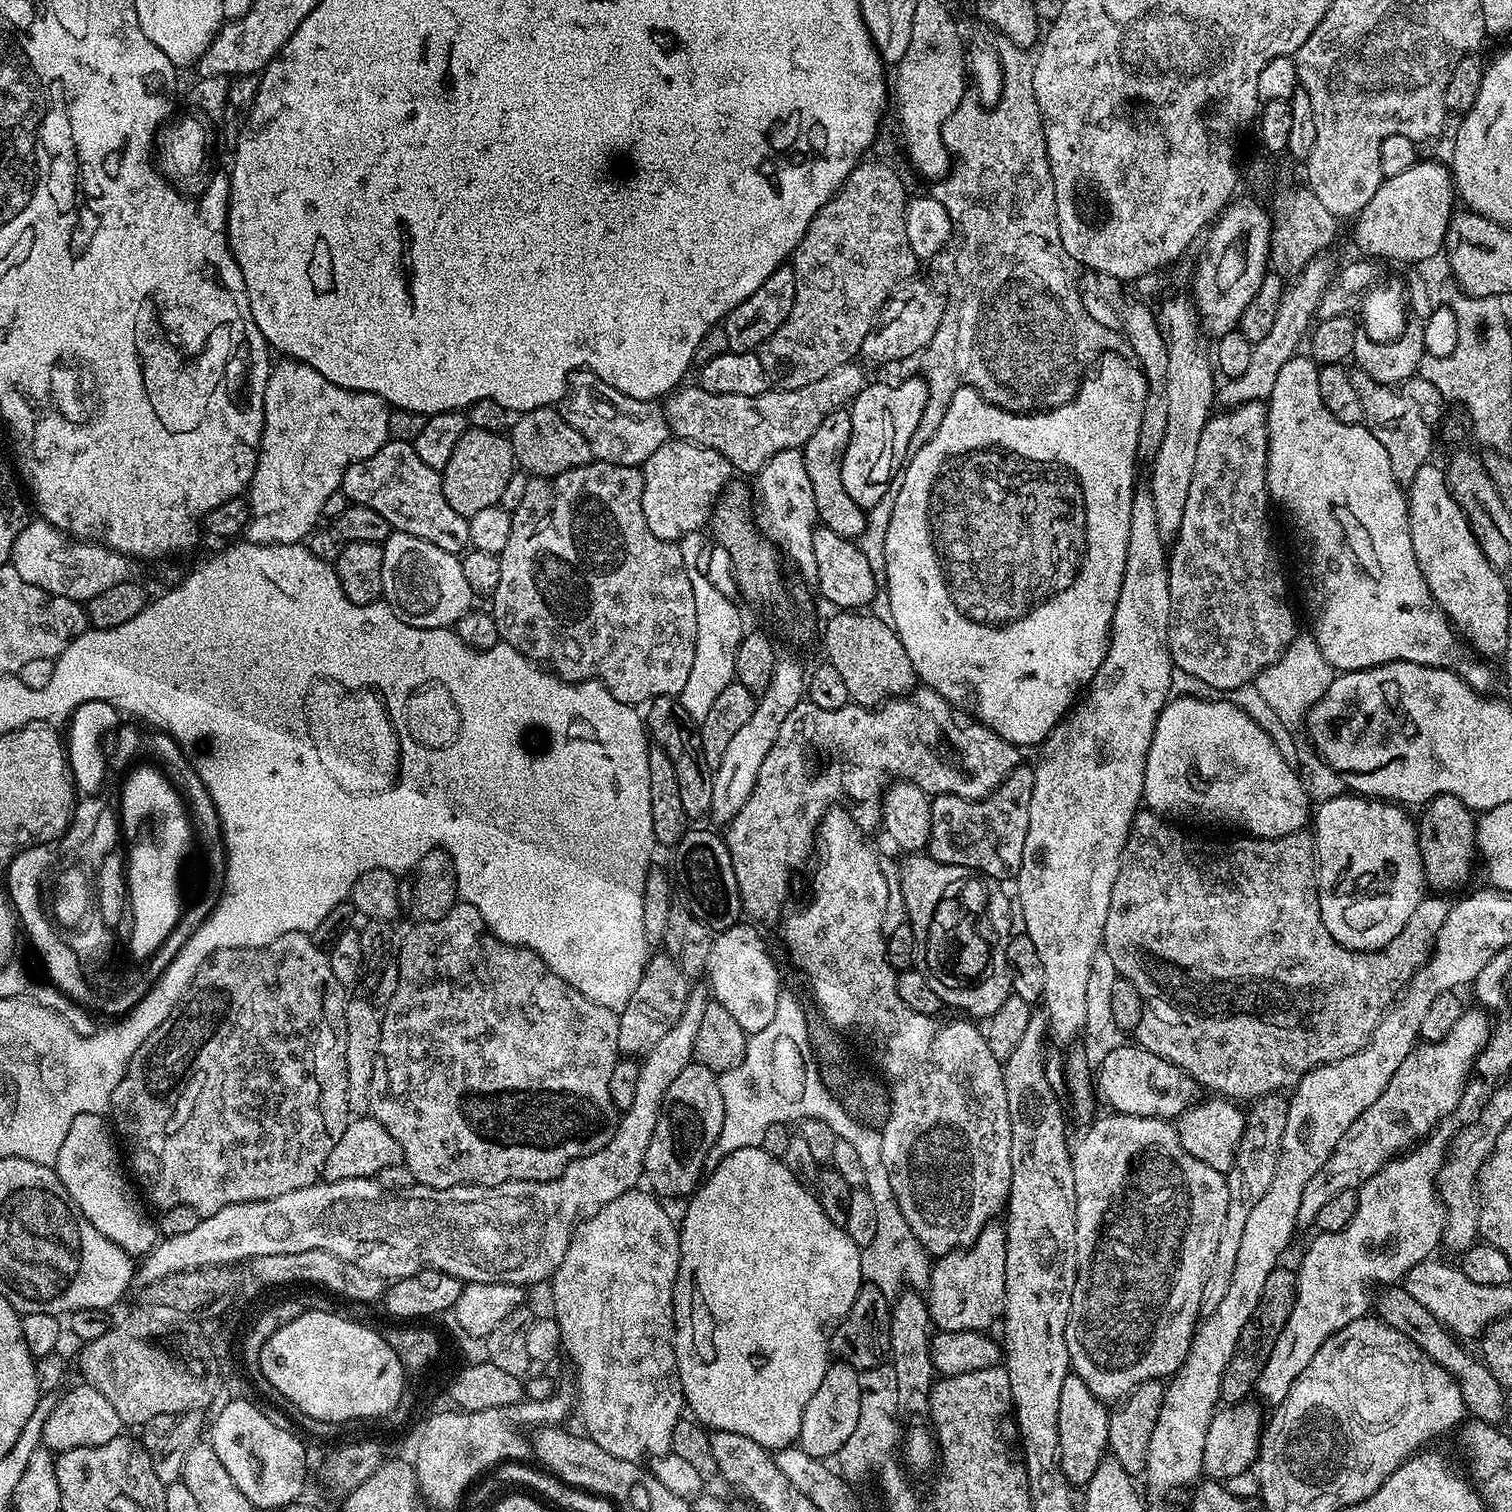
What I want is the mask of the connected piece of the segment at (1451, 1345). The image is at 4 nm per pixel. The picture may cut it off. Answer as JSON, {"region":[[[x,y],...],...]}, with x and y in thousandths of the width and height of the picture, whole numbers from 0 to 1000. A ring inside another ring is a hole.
{"region":[[[918,851],[915,853],[915,855],[911,856],[909,860],[909,868],[915,875],[921,878],[925,882],[929,882],[932,887],[938,892],[942,897],[948,900],[950,903],[955,905],[963,913],[963,916],[967,919],[969,932],[976,938],[983,942],[991,942],[995,937],[995,923],[996,919],[985,909],[978,896],[970,894],[966,887],[954,876],[950,873],[948,868],[942,865],[940,861],[937,860],[931,854],[929,851]]]}

